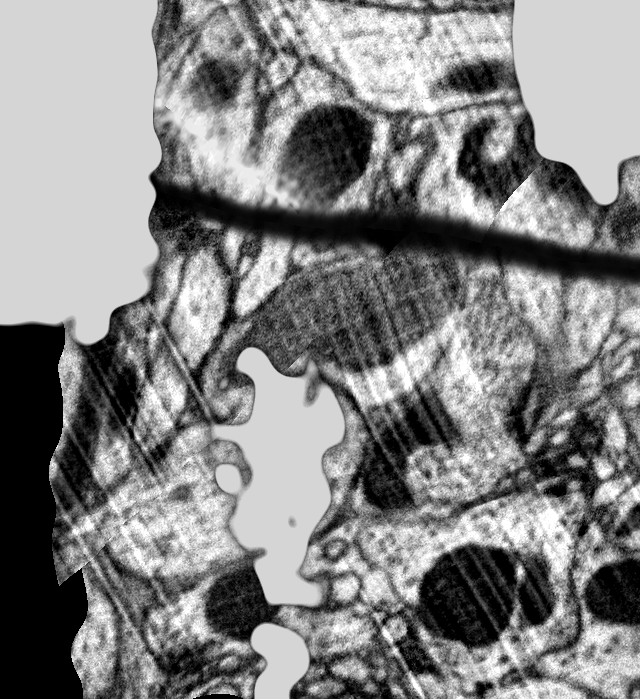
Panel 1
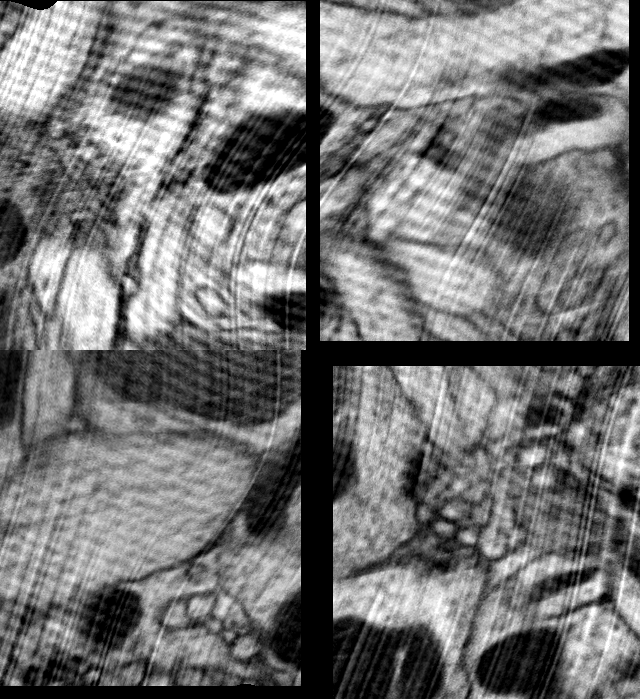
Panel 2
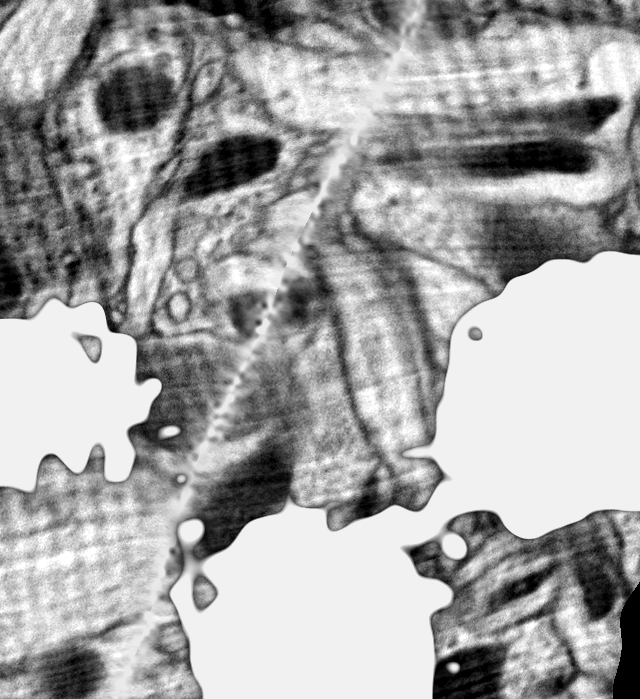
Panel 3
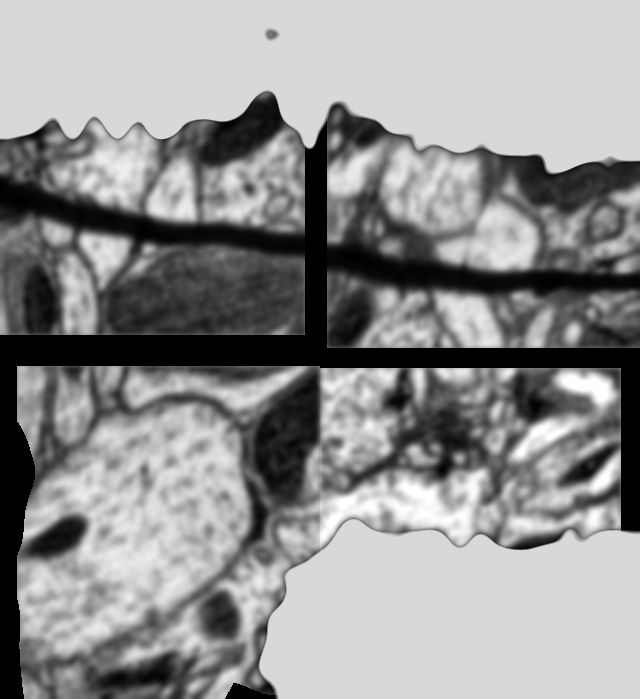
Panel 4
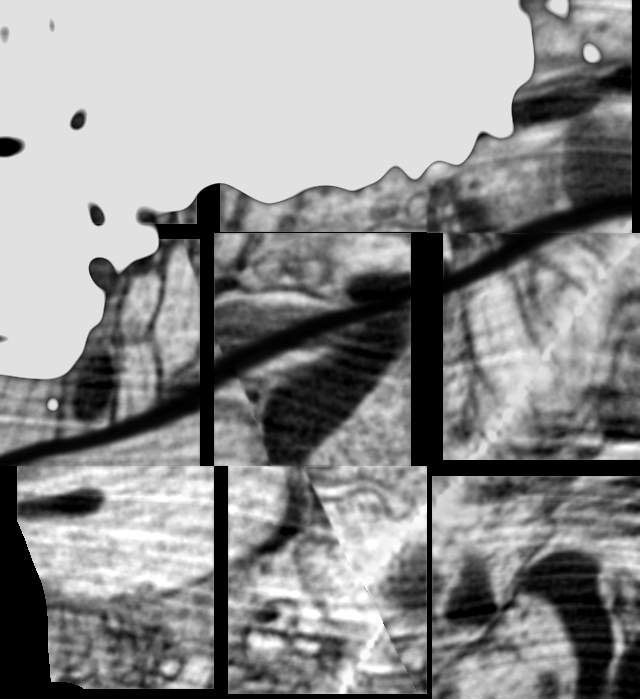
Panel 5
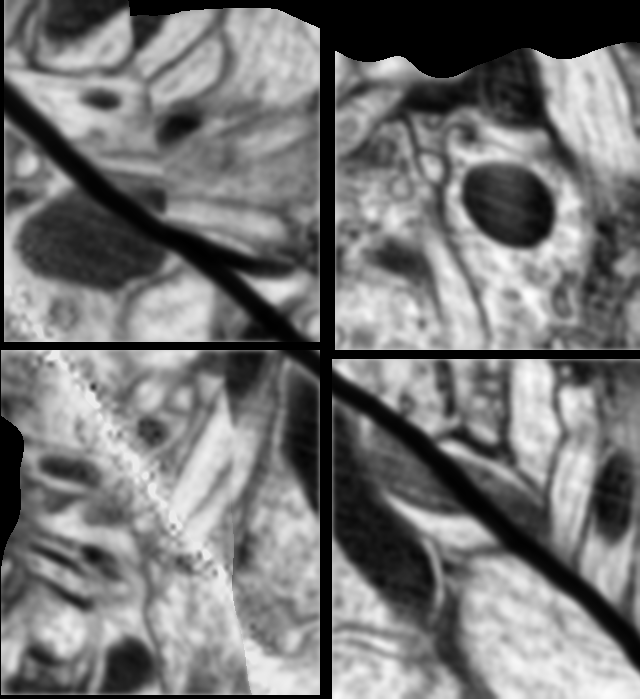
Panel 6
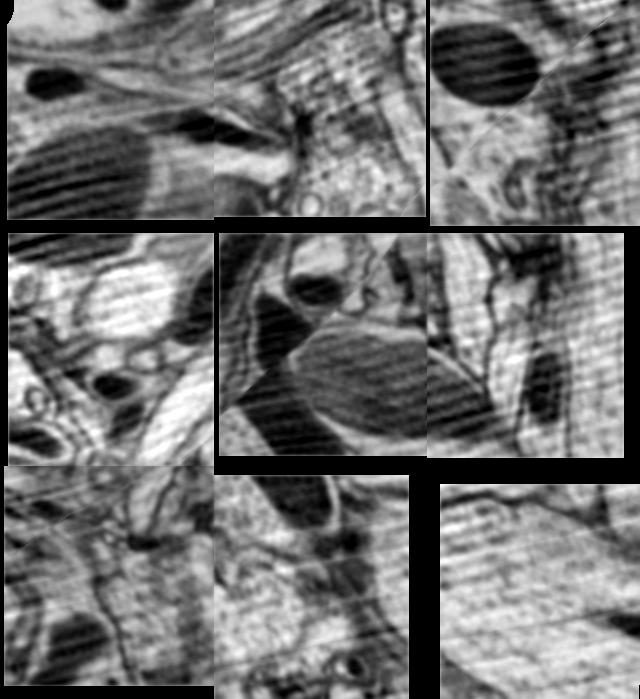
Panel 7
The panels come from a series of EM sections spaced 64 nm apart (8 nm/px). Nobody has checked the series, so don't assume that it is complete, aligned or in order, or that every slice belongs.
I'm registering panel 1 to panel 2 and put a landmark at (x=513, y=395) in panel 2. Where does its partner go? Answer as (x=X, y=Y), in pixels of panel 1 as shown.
(x=636, y=294)

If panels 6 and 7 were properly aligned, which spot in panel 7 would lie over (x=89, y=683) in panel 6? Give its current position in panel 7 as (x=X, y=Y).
(x=28, y=658)

